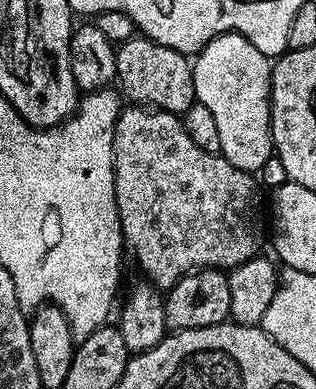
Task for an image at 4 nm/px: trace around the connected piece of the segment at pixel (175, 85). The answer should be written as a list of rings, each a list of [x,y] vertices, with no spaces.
[[[135,36],[117,47],[116,72],[117,85],[122,85],[121,93],[126,93],[129,101],[139,106],[182,116],[196,101],[191,59],[148,37]]]

